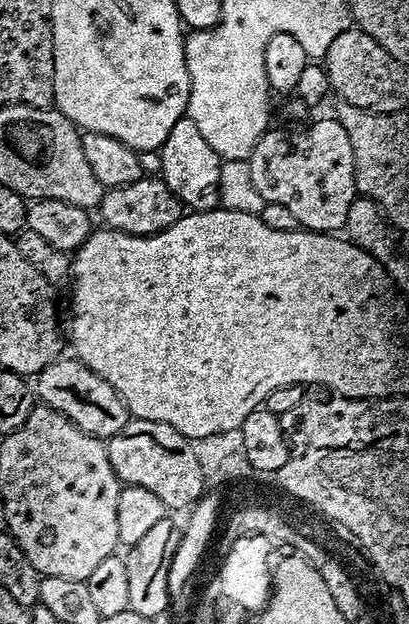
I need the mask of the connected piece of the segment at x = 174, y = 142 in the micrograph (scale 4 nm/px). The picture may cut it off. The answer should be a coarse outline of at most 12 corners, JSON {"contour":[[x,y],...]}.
{"contour":[[190,117],[157,158],[191,211],[220,206],[220,159]]}

